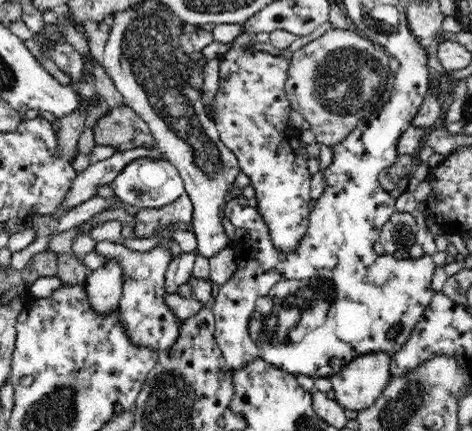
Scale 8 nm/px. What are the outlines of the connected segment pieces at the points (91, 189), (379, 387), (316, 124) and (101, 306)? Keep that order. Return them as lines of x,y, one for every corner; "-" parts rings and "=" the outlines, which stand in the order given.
157,146
150,149
133,149
125,152
116,152
109,158
100,160
94,164
88,165
85,170
77,173
72,184
62,202
62,207
66,212
74,208
77,204
82,204
85,200
95,195
95,190
102,184
110,184
118,174
122,172
123,166
126,166
132,159
140,157
159,158
=
373,352
353,358
340,372
330,375
331,389
336,401
342,408
359,411
368,408
382,394
391,379
390,360
392,355
386,352
=
353,27
332,29
320,38
294,52
289,61
285,92
293,110
298,111
314,133
318,144
334,147
345,140
356,128
359,120
382,108
391,97
395,74
390,70
389,55
376,43
357,32
=
108,259
98,270
90,271
83,286
94,311
107,315
118,308
123,292
123,272
116,259

